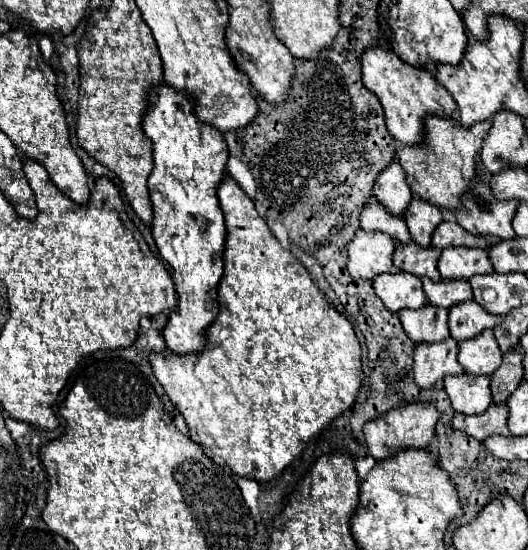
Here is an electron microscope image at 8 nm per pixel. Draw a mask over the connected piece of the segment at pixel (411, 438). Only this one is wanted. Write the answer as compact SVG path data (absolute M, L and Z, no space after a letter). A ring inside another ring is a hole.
M406 404L396 410L386 412L384 416L364 424L364 436L366 446L376 462L382 462L386 458L396 456L400 450L428 450L430 442L434 438L434 426L438 422L438 410L432 404Z

